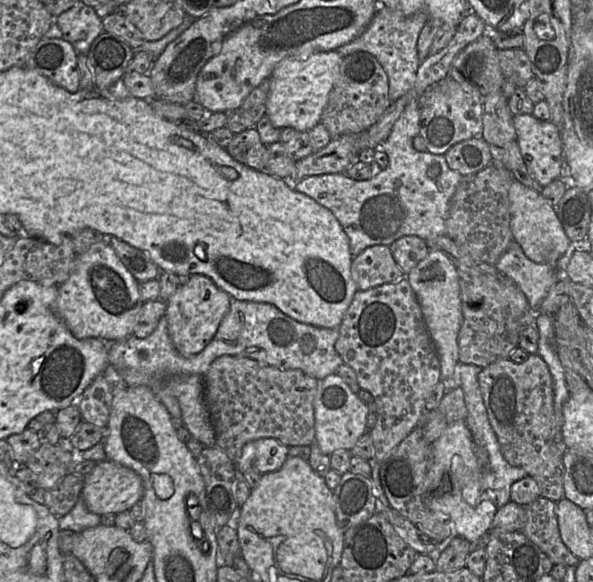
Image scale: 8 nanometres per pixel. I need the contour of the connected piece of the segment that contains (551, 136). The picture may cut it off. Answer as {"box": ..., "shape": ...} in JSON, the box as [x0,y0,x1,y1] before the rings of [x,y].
{"box":[514,114,564,187],"shape":[[[533,114],[514,115],[514,127],[521,155],[529,174],[545,187],[564,172],[560,129]]]}

